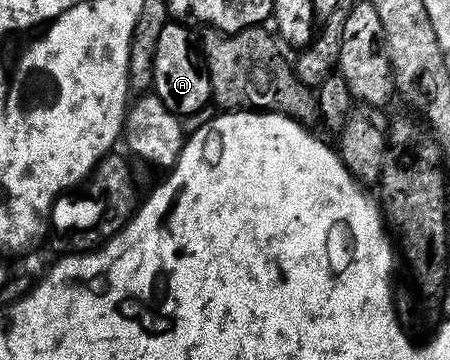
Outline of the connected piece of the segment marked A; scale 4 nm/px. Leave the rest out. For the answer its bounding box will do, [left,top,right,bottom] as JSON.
[152,20,213,116]

